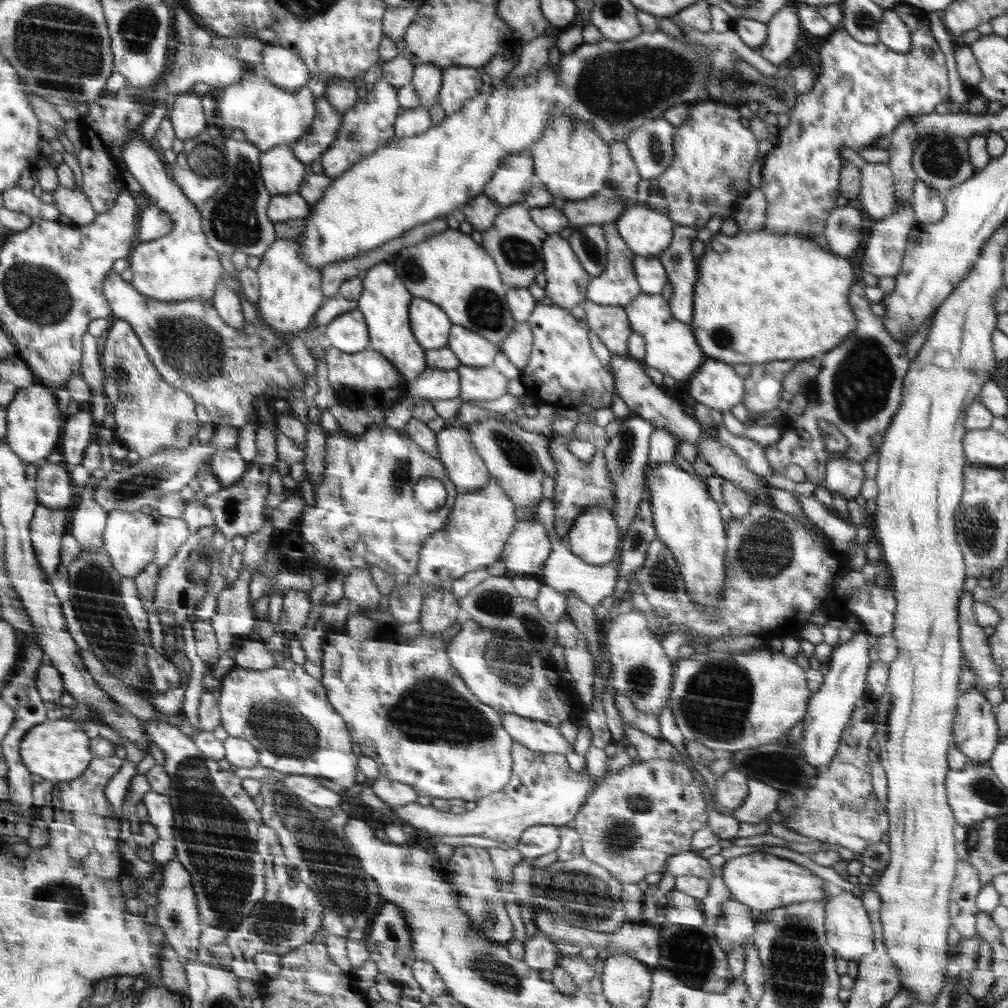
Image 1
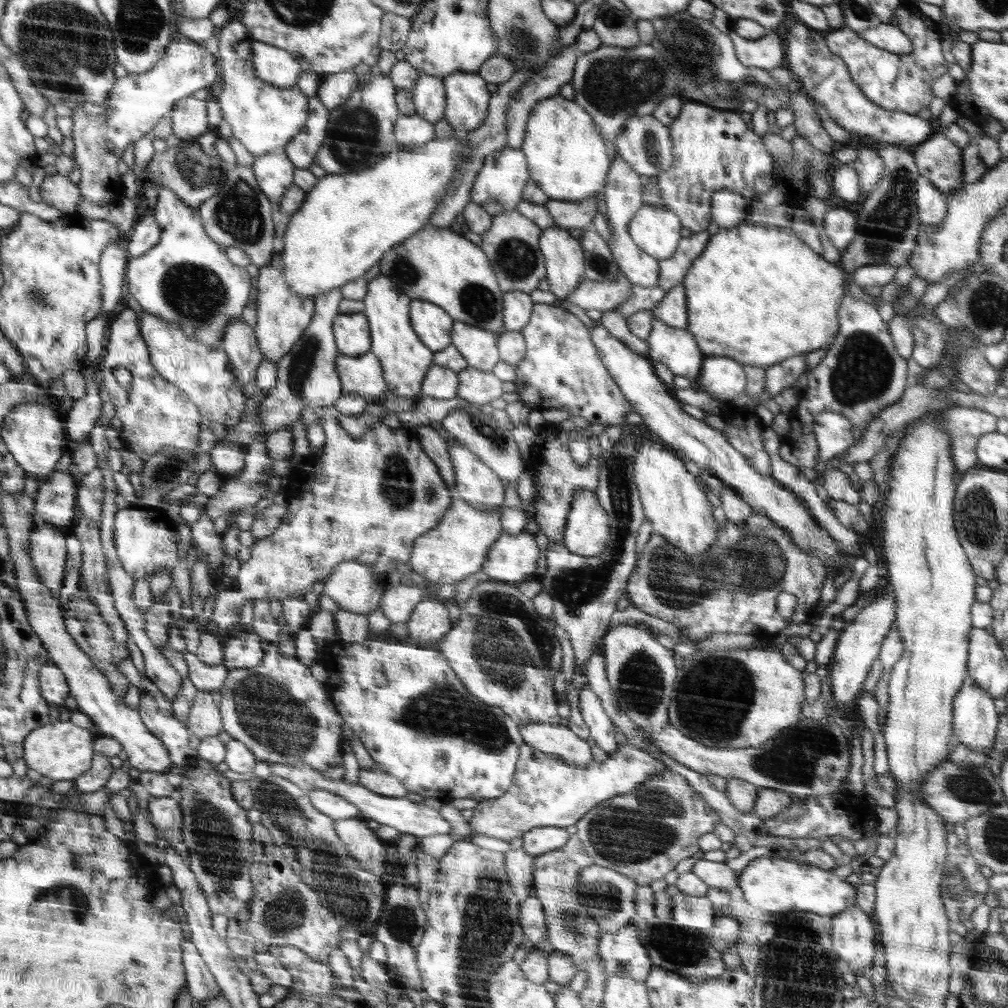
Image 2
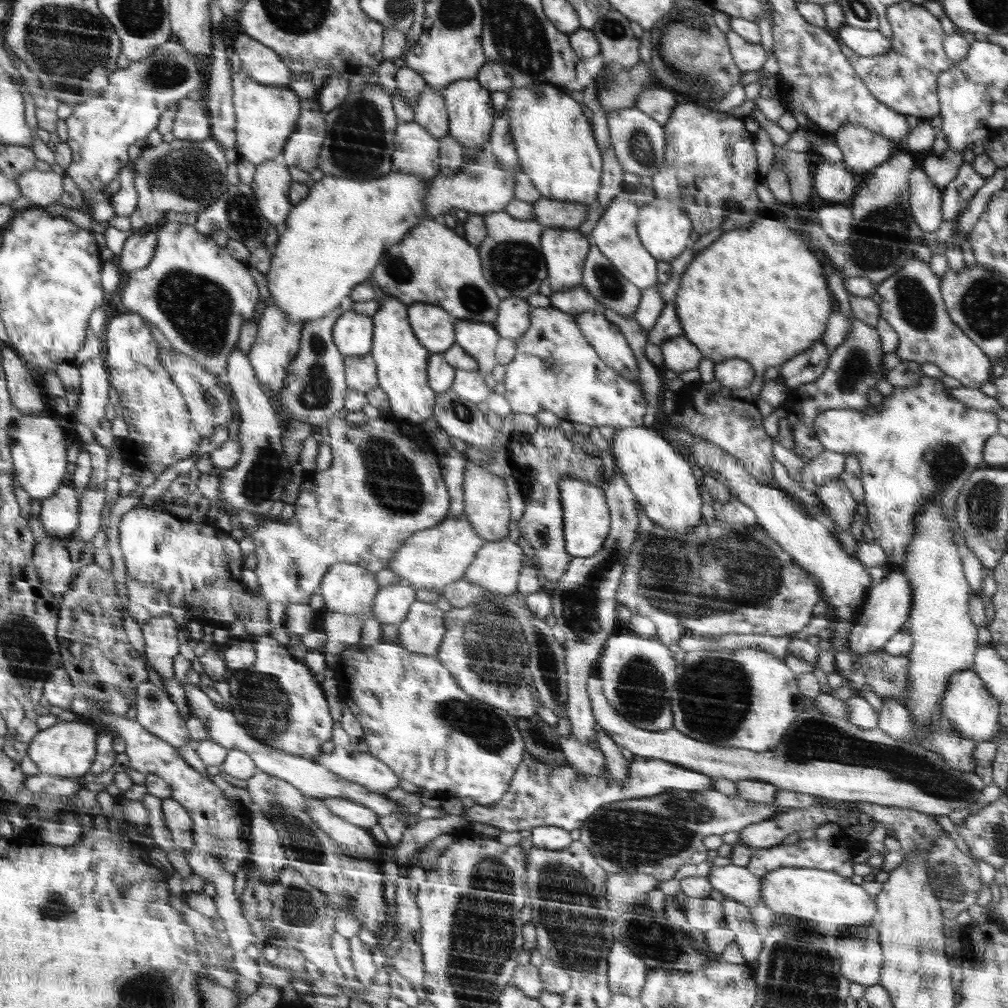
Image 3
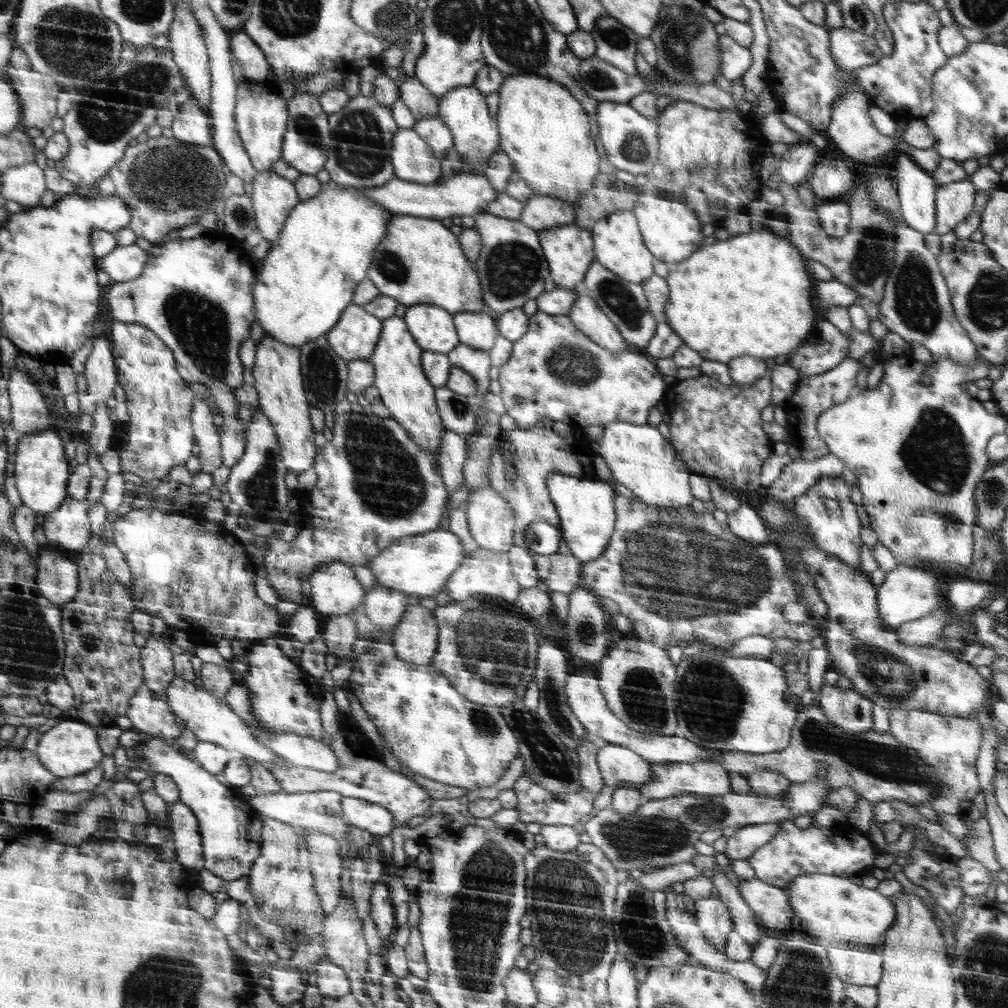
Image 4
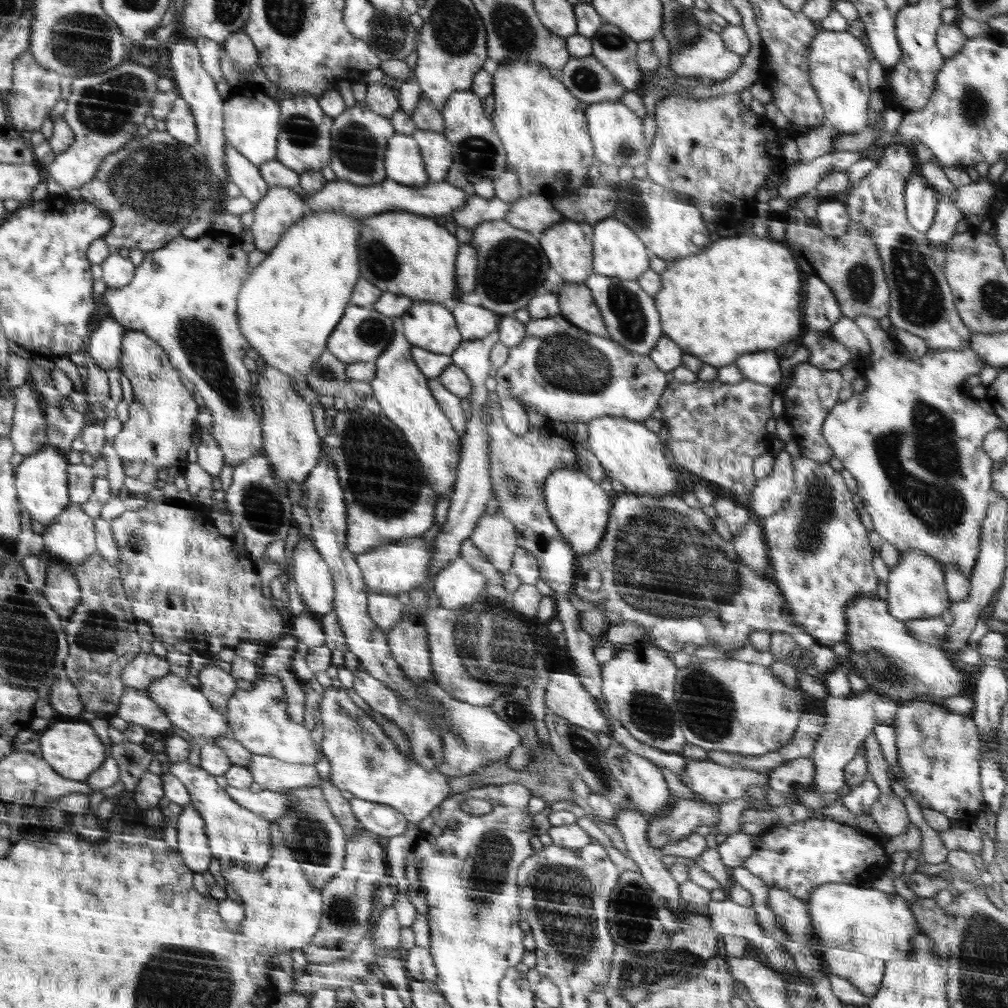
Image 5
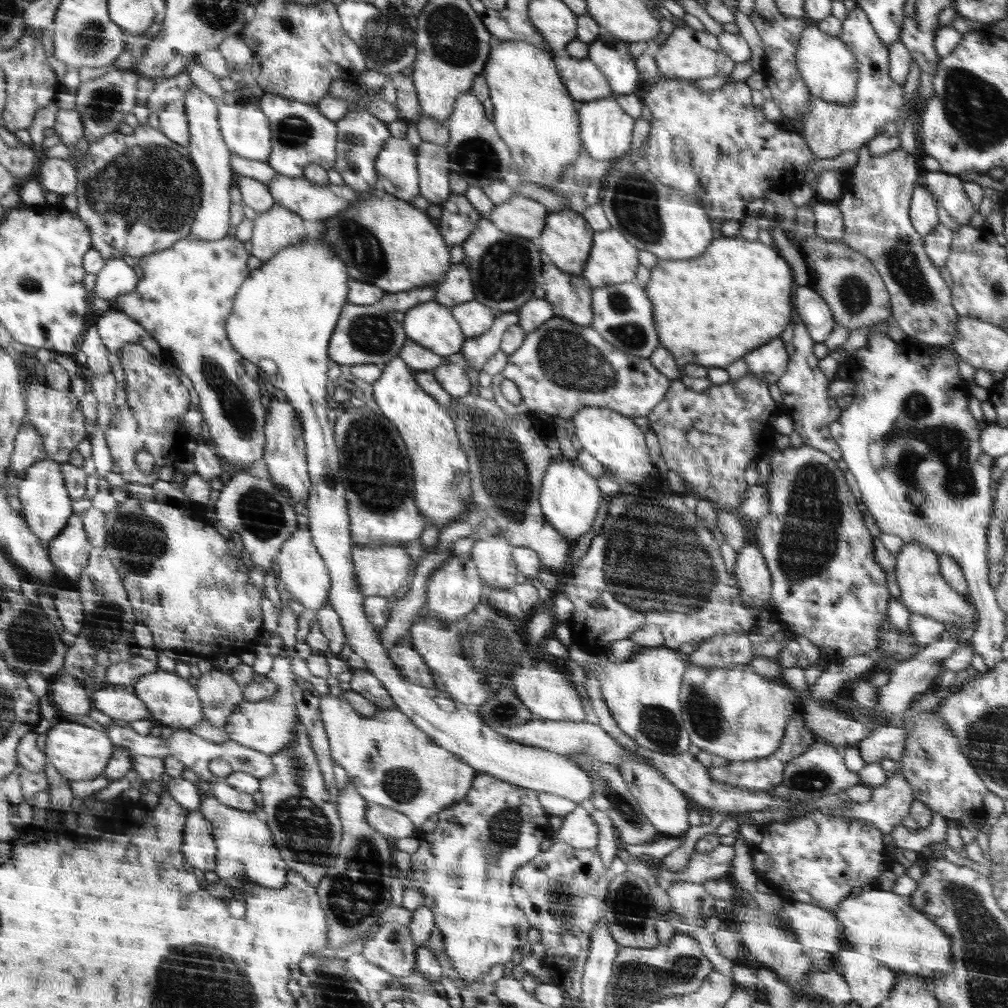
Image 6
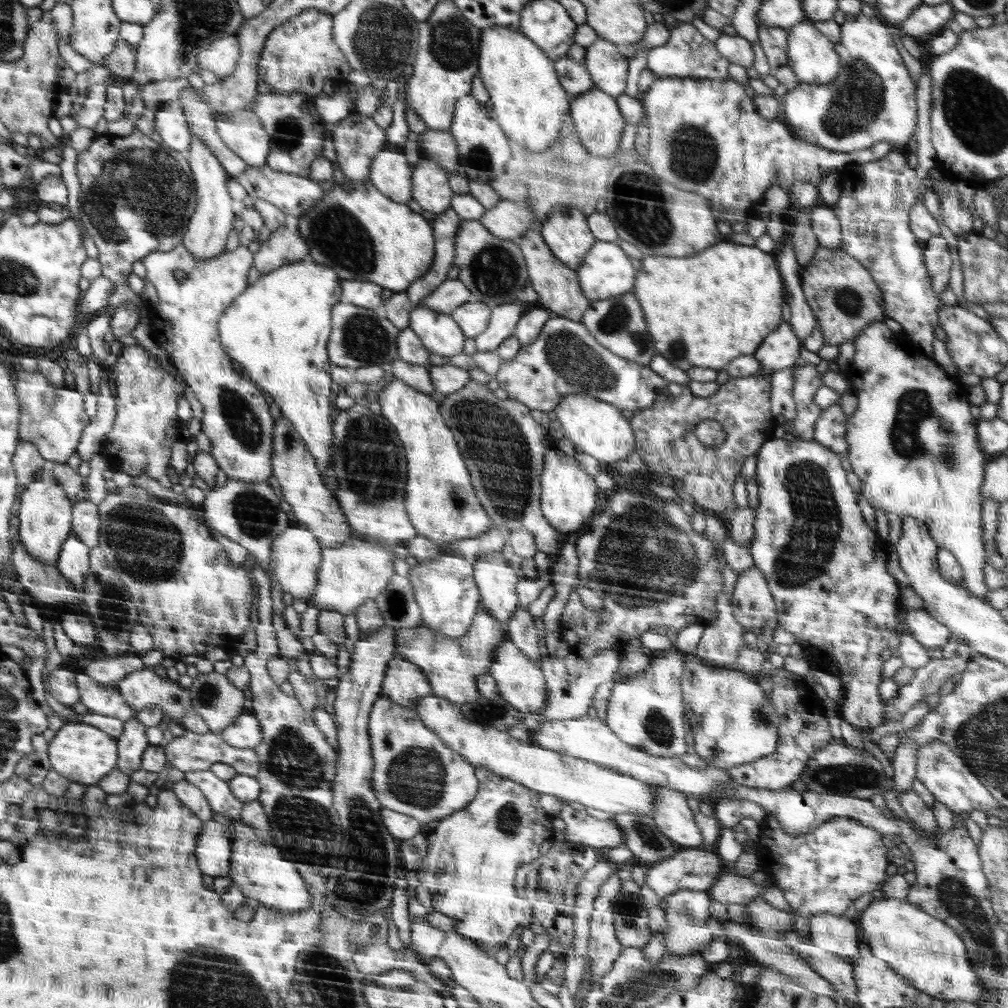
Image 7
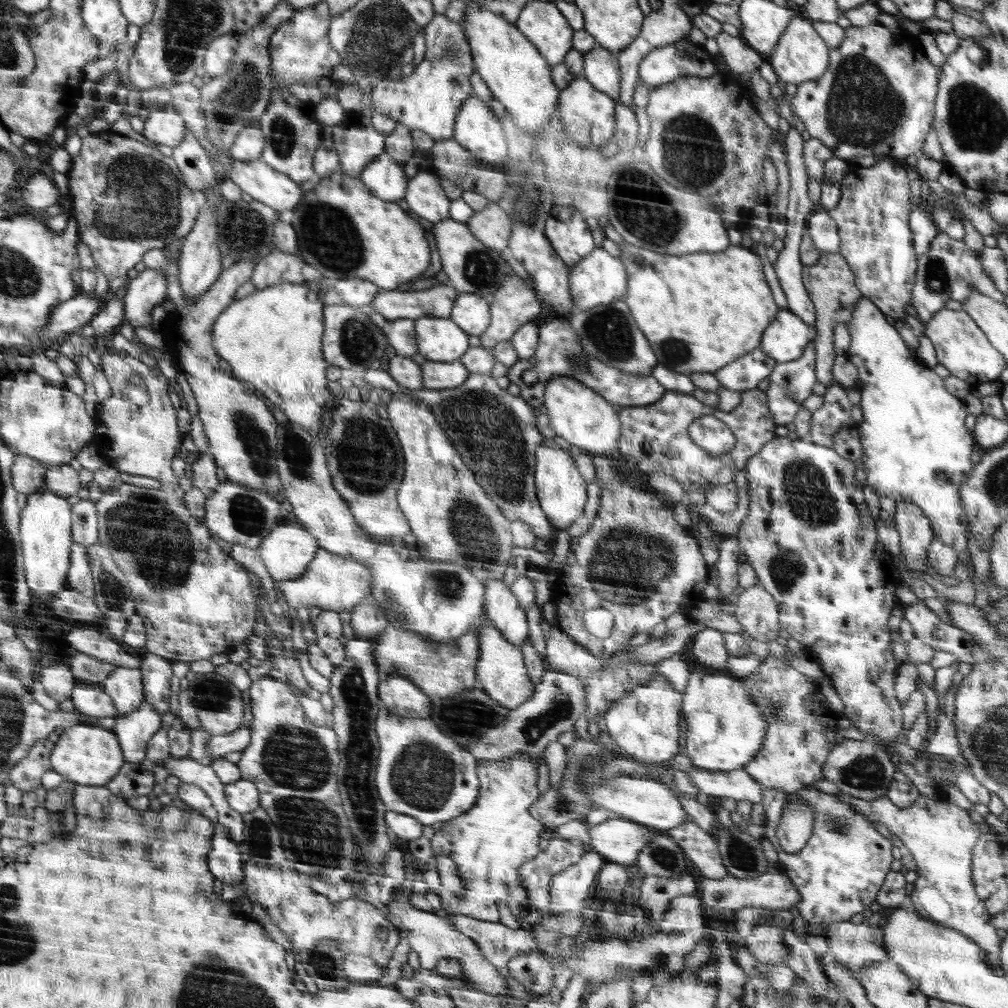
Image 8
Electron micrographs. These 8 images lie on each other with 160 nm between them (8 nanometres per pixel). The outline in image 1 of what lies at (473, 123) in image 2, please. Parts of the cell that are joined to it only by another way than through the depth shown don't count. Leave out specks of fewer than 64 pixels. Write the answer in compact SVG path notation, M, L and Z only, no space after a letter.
M452 67L442 70L442 86L438 104L448 116L462 110L462 105L481 94L481 73L472 67Z

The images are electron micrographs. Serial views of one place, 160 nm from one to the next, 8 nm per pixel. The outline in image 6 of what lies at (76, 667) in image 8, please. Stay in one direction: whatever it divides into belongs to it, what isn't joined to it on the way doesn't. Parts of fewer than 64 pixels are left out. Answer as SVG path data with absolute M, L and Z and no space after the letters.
M134 656L130 660L125 660L114 664L108 668L108 686L127 686L132 687L140 677L157 672L158 666L146 658Z

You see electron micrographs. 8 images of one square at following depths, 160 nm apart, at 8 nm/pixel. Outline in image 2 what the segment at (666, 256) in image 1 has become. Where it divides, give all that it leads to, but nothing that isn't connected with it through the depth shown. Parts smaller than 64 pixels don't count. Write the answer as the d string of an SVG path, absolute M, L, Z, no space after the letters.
M682 283L665 293L665 297L651 311L668 326L686 329L688 326L686 293Z

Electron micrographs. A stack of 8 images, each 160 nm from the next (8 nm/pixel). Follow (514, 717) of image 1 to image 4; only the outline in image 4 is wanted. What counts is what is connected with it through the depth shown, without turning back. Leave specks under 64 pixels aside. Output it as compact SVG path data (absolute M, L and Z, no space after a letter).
M608 743L599 748L595 759L605 784L612 790L620 785L630 785L641 792L641 786L651 779L651 763L621 744Z

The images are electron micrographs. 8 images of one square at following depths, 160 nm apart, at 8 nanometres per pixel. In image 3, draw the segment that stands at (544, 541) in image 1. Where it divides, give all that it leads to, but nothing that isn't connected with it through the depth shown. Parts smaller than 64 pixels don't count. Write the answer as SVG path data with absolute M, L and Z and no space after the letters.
M504 539L500 542L486 542L463 578L470 584L484 588L487 593L512 596L519 592L519 577L522 575L523 564L526 564L526 557L519 544L514 541Z

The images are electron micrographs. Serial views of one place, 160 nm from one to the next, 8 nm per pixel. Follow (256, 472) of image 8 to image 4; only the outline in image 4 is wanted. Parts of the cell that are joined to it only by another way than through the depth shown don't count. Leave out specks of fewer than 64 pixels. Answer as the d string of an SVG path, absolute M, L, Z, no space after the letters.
M208 238L183 239L153 244L148 251L147 266L143 274L134 280L112 282L106 289L106 297L112 308L113 317L120 322L138 323L152 329L156 337L162 338L168 348L175 352L176 360L190 374L198 378L210 390L214 404L218 405L222 417L222 457L224 466L233 467L242 458L247 446L247 424L240 424L236 418L238 404L232 396L232 388L242 386L242 362L238 358L238 348L250 334L254 322L256 284L254 270L244 260L242 252Z

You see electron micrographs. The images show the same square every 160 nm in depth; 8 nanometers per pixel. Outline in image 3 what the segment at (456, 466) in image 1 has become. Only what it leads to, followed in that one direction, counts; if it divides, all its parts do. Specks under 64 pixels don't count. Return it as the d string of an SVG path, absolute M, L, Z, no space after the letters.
M466 463L463 476L464 514L471 521L472 528L485 542L500 542L510 536L510 506L504 480L484 470L484 466Z

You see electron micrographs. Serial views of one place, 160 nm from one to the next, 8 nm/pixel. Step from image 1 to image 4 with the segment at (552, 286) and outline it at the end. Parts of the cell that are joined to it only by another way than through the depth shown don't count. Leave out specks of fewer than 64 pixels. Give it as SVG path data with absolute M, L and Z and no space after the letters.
M576 224L562 225L556 228L539 231L539 243L543 252L547 253L548 264L551 264L551 275L557 287L575 289L586 274L590 264L596 258L594 247L594 234L591 229L582 228Z

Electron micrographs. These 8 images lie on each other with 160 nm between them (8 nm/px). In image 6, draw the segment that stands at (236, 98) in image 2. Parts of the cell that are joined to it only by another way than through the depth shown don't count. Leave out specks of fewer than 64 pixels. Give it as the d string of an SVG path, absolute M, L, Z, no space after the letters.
M257 101L219 107L219 126L233 154L248 160L267 161L273 150L271 124Z

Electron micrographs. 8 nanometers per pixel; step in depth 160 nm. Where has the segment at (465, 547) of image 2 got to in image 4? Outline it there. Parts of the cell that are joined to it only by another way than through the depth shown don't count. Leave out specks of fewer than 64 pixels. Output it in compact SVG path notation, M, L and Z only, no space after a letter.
M437 529L421 536L412 536L382 552L368 568L374 575L376 586L398 590L407 596L436 597L466 558L466 550L456 533Z

